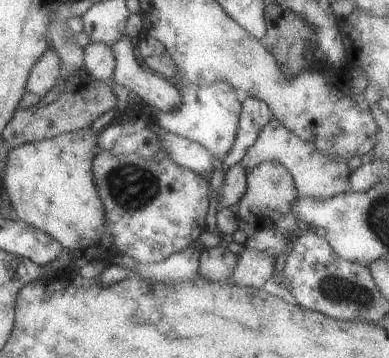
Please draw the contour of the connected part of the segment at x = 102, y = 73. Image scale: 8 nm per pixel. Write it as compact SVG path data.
M89 42L83 50L83 68L95 81L109 85L115 69L115 57L105 43Z

